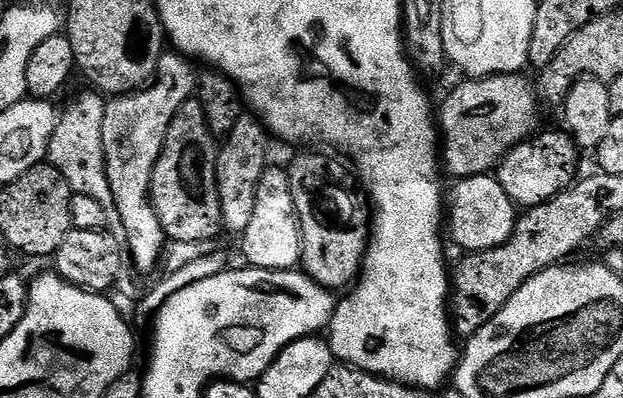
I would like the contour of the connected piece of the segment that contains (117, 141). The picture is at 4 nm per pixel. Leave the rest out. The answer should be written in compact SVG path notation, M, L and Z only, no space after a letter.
M164 51L150 84L135 93L111 97L104 107L102 142L109 188L114 211L118 213L123 228L121 237L130 264L131 261L135 264L136 274L151 273L155 268L159 269L164 260L164 246L169 238L161 227L161 219L157 219L157 211L151 206L151 176L153 167L157 167L157 159L163 155L165 135L169 135L173 115L177 115L185 102L196 96L200 74L195 73L194 67L182 53Z

